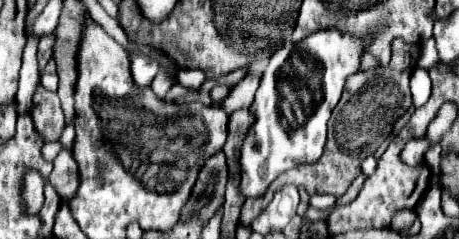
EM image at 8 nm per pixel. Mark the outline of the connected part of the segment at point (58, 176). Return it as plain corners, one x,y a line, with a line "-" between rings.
70,152
58,154
54,160
54,170
50,174
50,184
62,198
74,198
80,186
80,174
78,174
78,164
72,158

